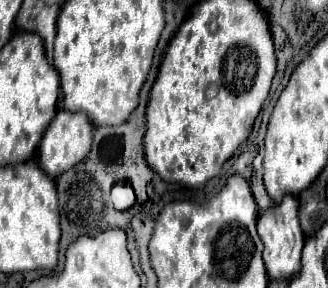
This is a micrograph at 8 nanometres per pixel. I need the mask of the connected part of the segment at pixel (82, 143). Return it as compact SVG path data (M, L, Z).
M59 110L41 140L39 166L51 178L57 178L77 162L81 162L85 154L89 154L91 142L91 120L83 112Z

